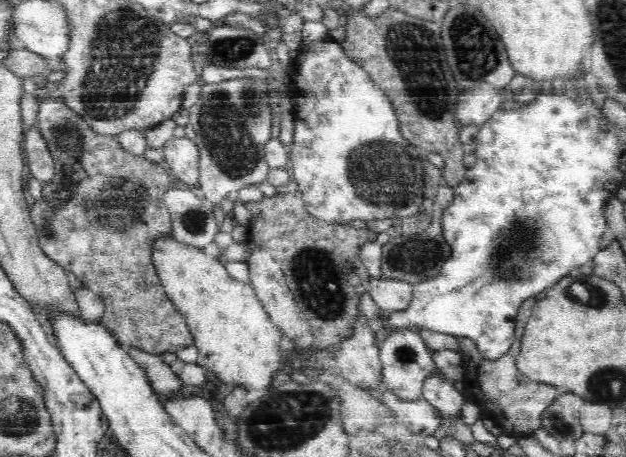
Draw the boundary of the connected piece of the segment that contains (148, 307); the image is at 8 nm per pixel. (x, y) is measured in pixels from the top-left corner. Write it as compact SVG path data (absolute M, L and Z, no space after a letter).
M47 94L39 99L39 109L36 119L39 123L39 132L42 133L49 146L50 153L55 160L55 175L47 183L43 184L43 197L35 201L30 208L30 216L35 224L36 239L43 253L47 254L57 265L61 266L67 273L71 272L81 281L83 287L95 292L102 298L105 309L99 322L104 325L118 339L118 342L126 348L137 348L153 355L161 353L177 353L179 349L185 349L189 345L194 345L193 337L188 329L184 317L178 312L174 303L166 296L162 281L159 280L158 269L153 264L153 251L155 251L155 241L157 239L167 239L172 235L172 218L164 202L165 192L172 187L169 182L169 173L159 166L159 164L147 160L143 154L135 155L125 151L121 143L117 142L115 136L105 136L96 134L88 124L83 121L57 94Z

